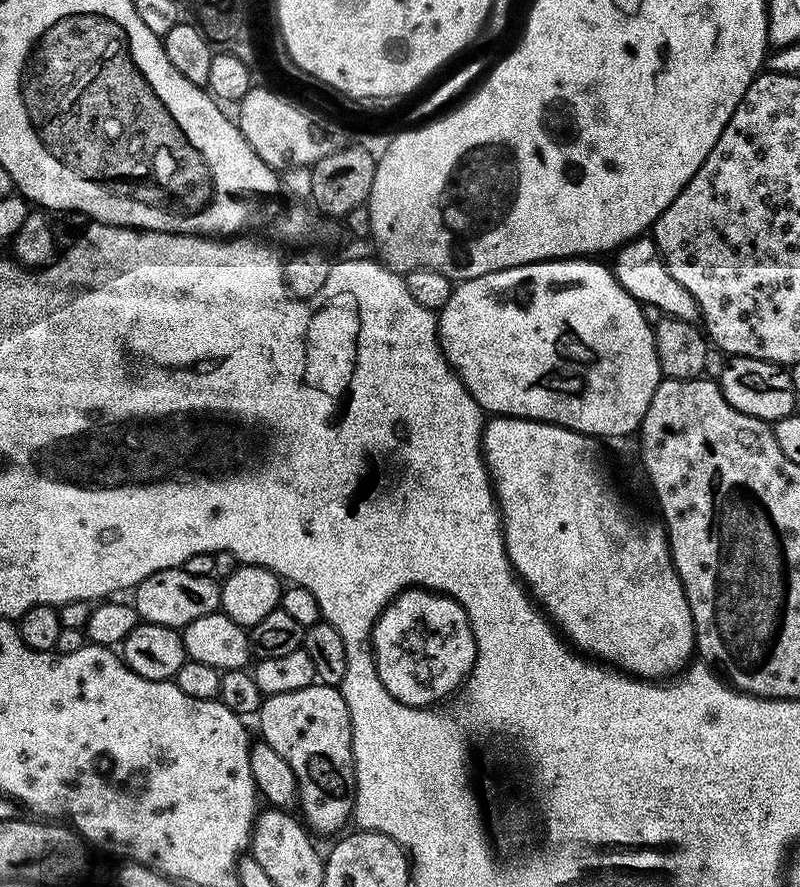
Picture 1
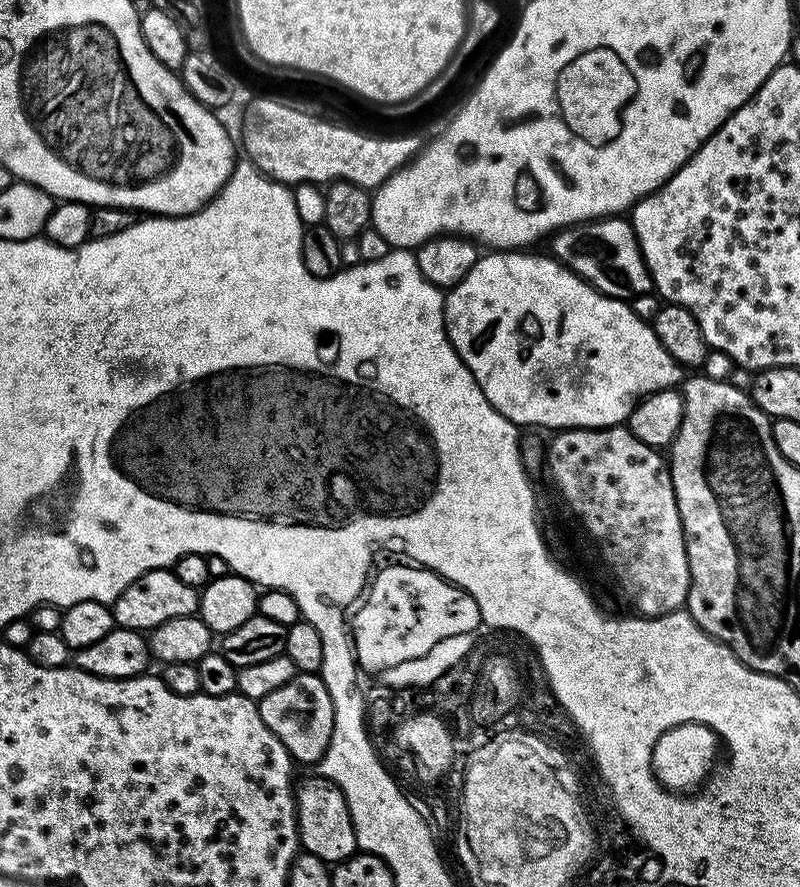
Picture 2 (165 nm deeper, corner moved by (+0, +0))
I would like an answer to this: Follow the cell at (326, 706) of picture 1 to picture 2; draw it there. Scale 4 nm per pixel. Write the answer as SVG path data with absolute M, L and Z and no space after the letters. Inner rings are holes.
M302 672L286 686L278 686L271 694L266 694L259 702L262 722L286 746L293 761L315 765L328 753L330 738L334 730L334 702L330 702L330 690L326 690L319 674Z

